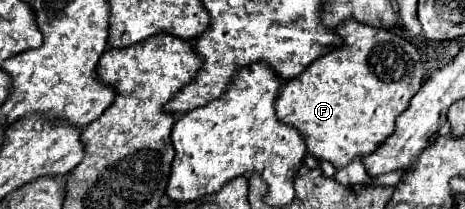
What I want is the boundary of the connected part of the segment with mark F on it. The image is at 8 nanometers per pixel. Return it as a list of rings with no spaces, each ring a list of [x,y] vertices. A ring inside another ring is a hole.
[[[350,19],[340,23],[340,27],[336,27],[334,31],[342,37],[342,45],[310,63],[302,75],[280,85],[276,97],[276,115],[280,123],[292,125],[300,131],[312,157],[330,161],[336,169],[342,169],[352,159],[376,151],[376,147],[394,133],[396,117],[408,109],[410,99],[422,87],[424,65],[420,61],[418,49],[392,31],[360,25]]]

